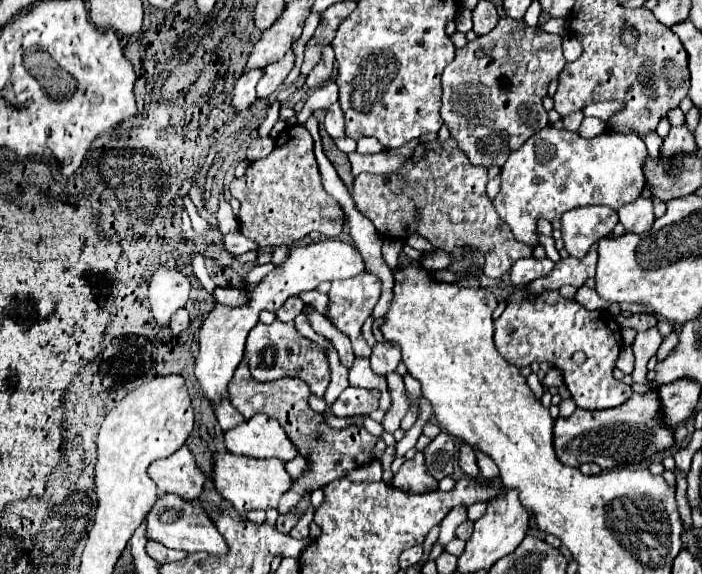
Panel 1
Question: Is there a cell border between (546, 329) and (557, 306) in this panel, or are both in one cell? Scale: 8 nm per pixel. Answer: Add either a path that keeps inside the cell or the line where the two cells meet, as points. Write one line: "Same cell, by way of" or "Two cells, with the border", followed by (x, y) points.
Same cell, by way of (539, 322), (556, 317)

